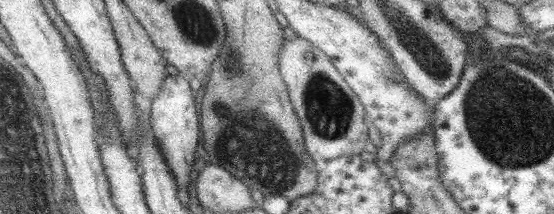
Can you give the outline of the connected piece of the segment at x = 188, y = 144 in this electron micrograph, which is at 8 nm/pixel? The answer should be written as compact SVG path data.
M177 73L163 79L159 94L154 99L153 105L150 106L149 113L150 132L152 132L154 144L162 152L166 166L170 168L170 174L174 176L174 182L178 184L178 188L183 191L183 194L190 187L188 173L192 171L194 149L198 143L198 115L196 115L194 102L195 99L192 99L192 95L190 95L190 87L184 81L184 75Z

